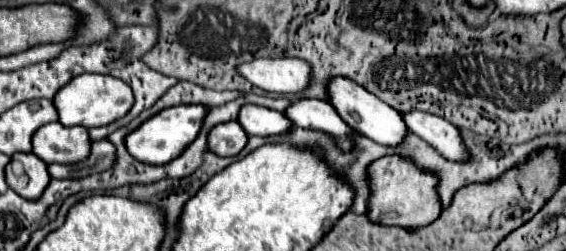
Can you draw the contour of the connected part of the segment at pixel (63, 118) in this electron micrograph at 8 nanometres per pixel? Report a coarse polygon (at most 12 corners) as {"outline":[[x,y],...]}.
{"outline":[[84,73],[56,93],[64,127],[104,127],[132,109],[118,77]]}

